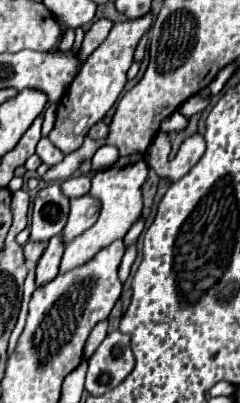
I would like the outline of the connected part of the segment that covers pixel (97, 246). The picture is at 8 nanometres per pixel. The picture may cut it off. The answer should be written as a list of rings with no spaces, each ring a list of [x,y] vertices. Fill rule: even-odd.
[[[131,153],[129,157],[119,157],[117,163],[105,171],[99,171],[91,177],[91,191],[89,195],[99,199],[101,213],[97,223],[87,229],[83,235],[75,237],[65,245],[63,259],[59,265],[59,273],[67,273],[69,269],[75,269],[77,265],[83,265],[85,261],[91,261],[105,245],[111,245],[117,239],[123,239],[131,225],[141,219],[143,211],[143,185],[147,181],[147,163],[141,153]]]

